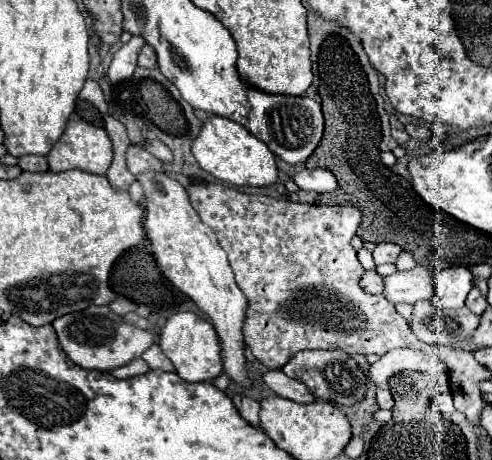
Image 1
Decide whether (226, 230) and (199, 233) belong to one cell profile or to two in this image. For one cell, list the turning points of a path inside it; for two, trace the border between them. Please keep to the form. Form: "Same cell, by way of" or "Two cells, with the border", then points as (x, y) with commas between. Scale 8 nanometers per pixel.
Two cells, with the border (185, 184), (193, 208), (199, 213), (201, 220), (216, 234), (221, 248), (226, 252), (237, 284)

